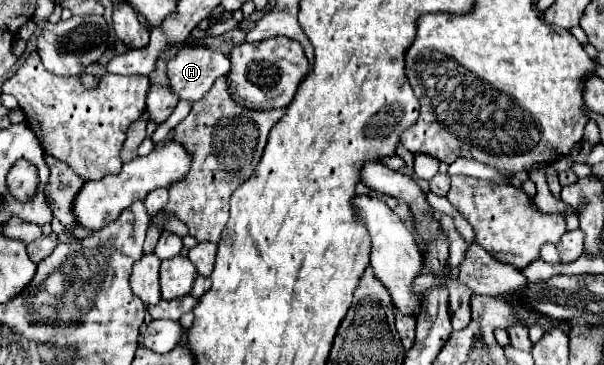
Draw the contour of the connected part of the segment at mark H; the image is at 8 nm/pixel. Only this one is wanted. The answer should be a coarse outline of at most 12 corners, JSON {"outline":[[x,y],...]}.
{"outline":[[199,45],[168,64],[172,90],[200,100],[228,74],[226,54]]}

